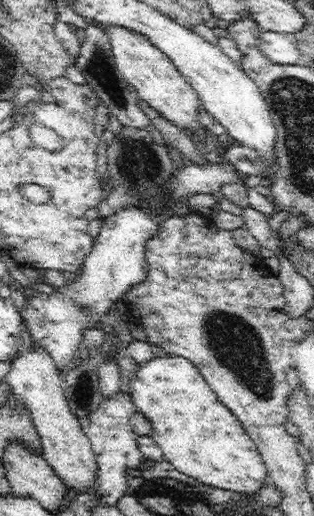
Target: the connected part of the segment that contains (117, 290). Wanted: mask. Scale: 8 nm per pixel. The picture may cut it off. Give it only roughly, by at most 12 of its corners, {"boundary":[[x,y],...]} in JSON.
{"boundary":[[165,214],[106,217],[76,279],[33,293],[33,346],[64,377],[87,328],[145,281],[145,243]]}

